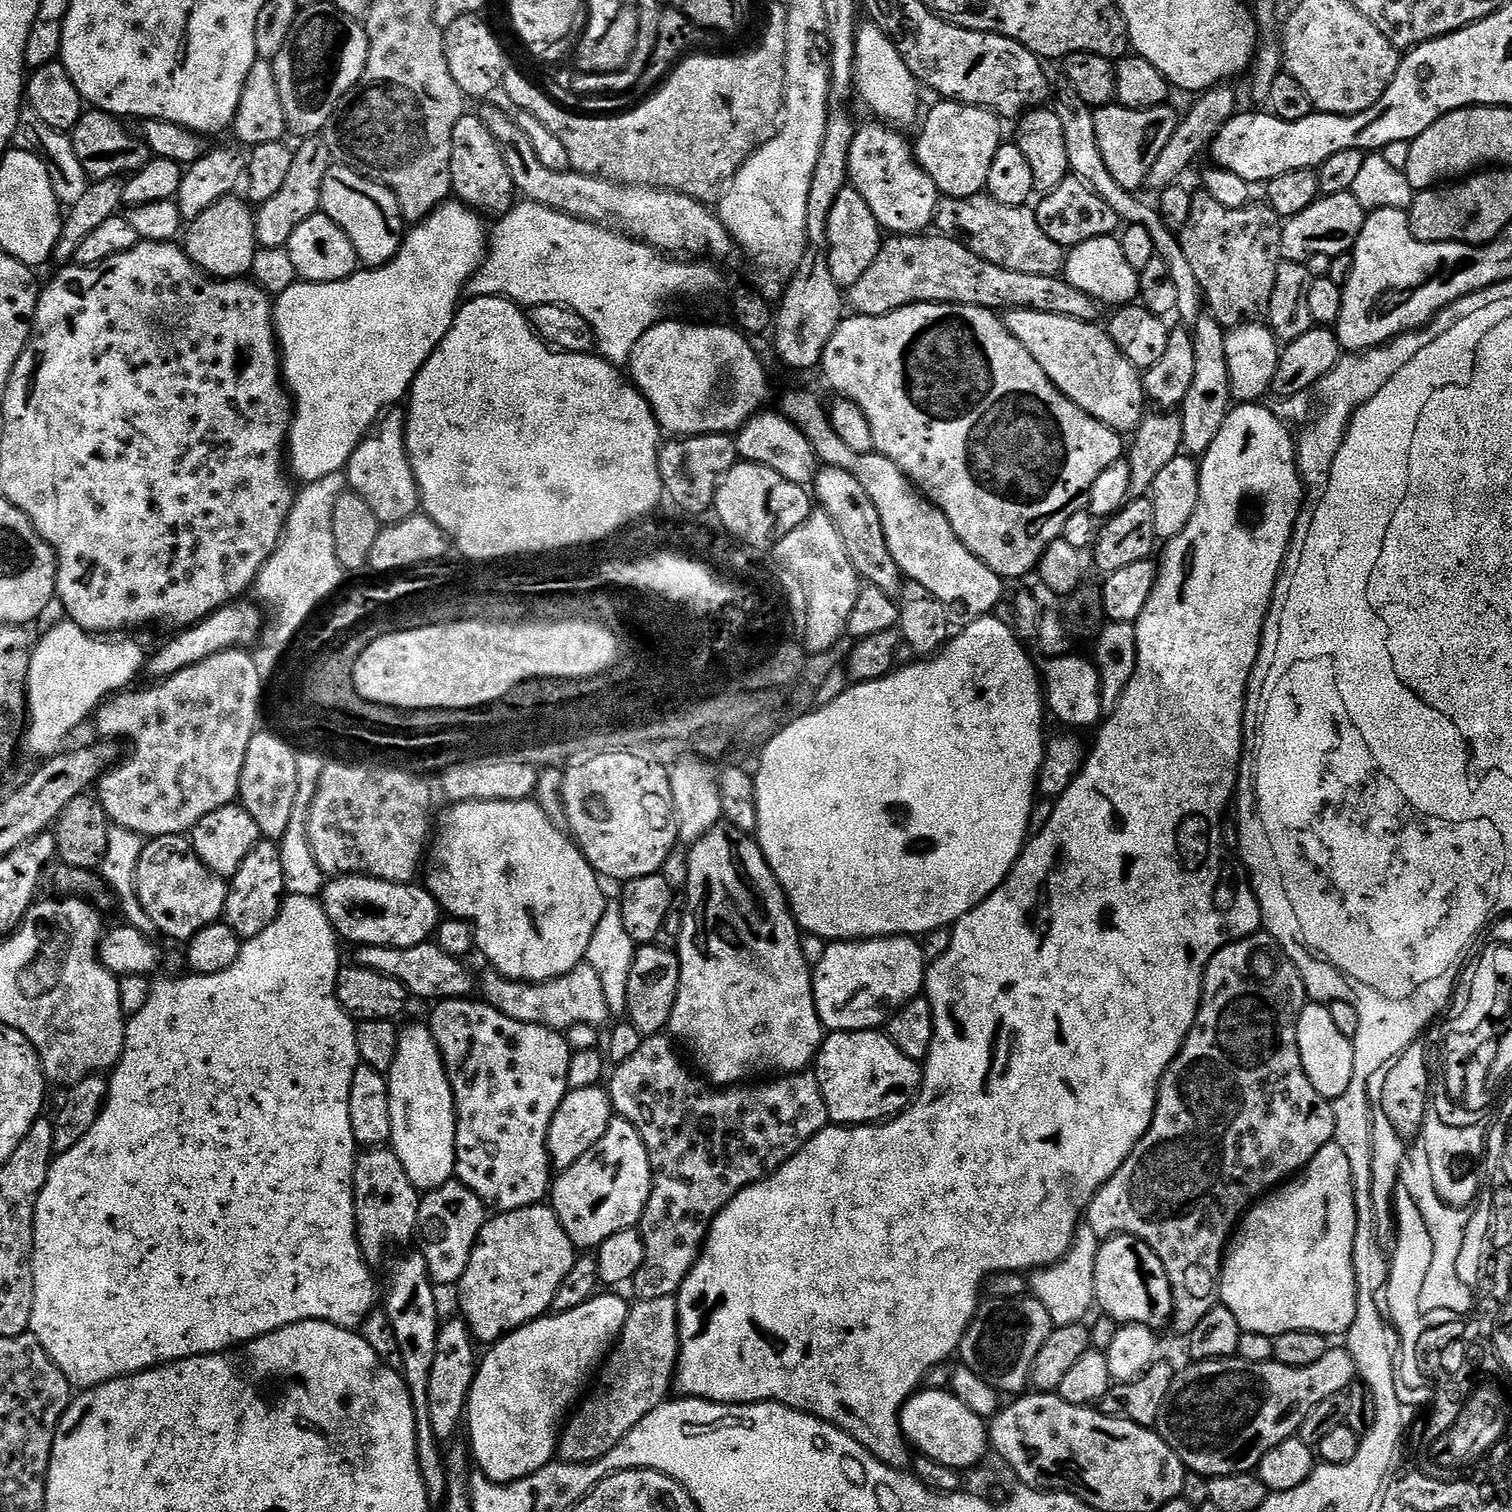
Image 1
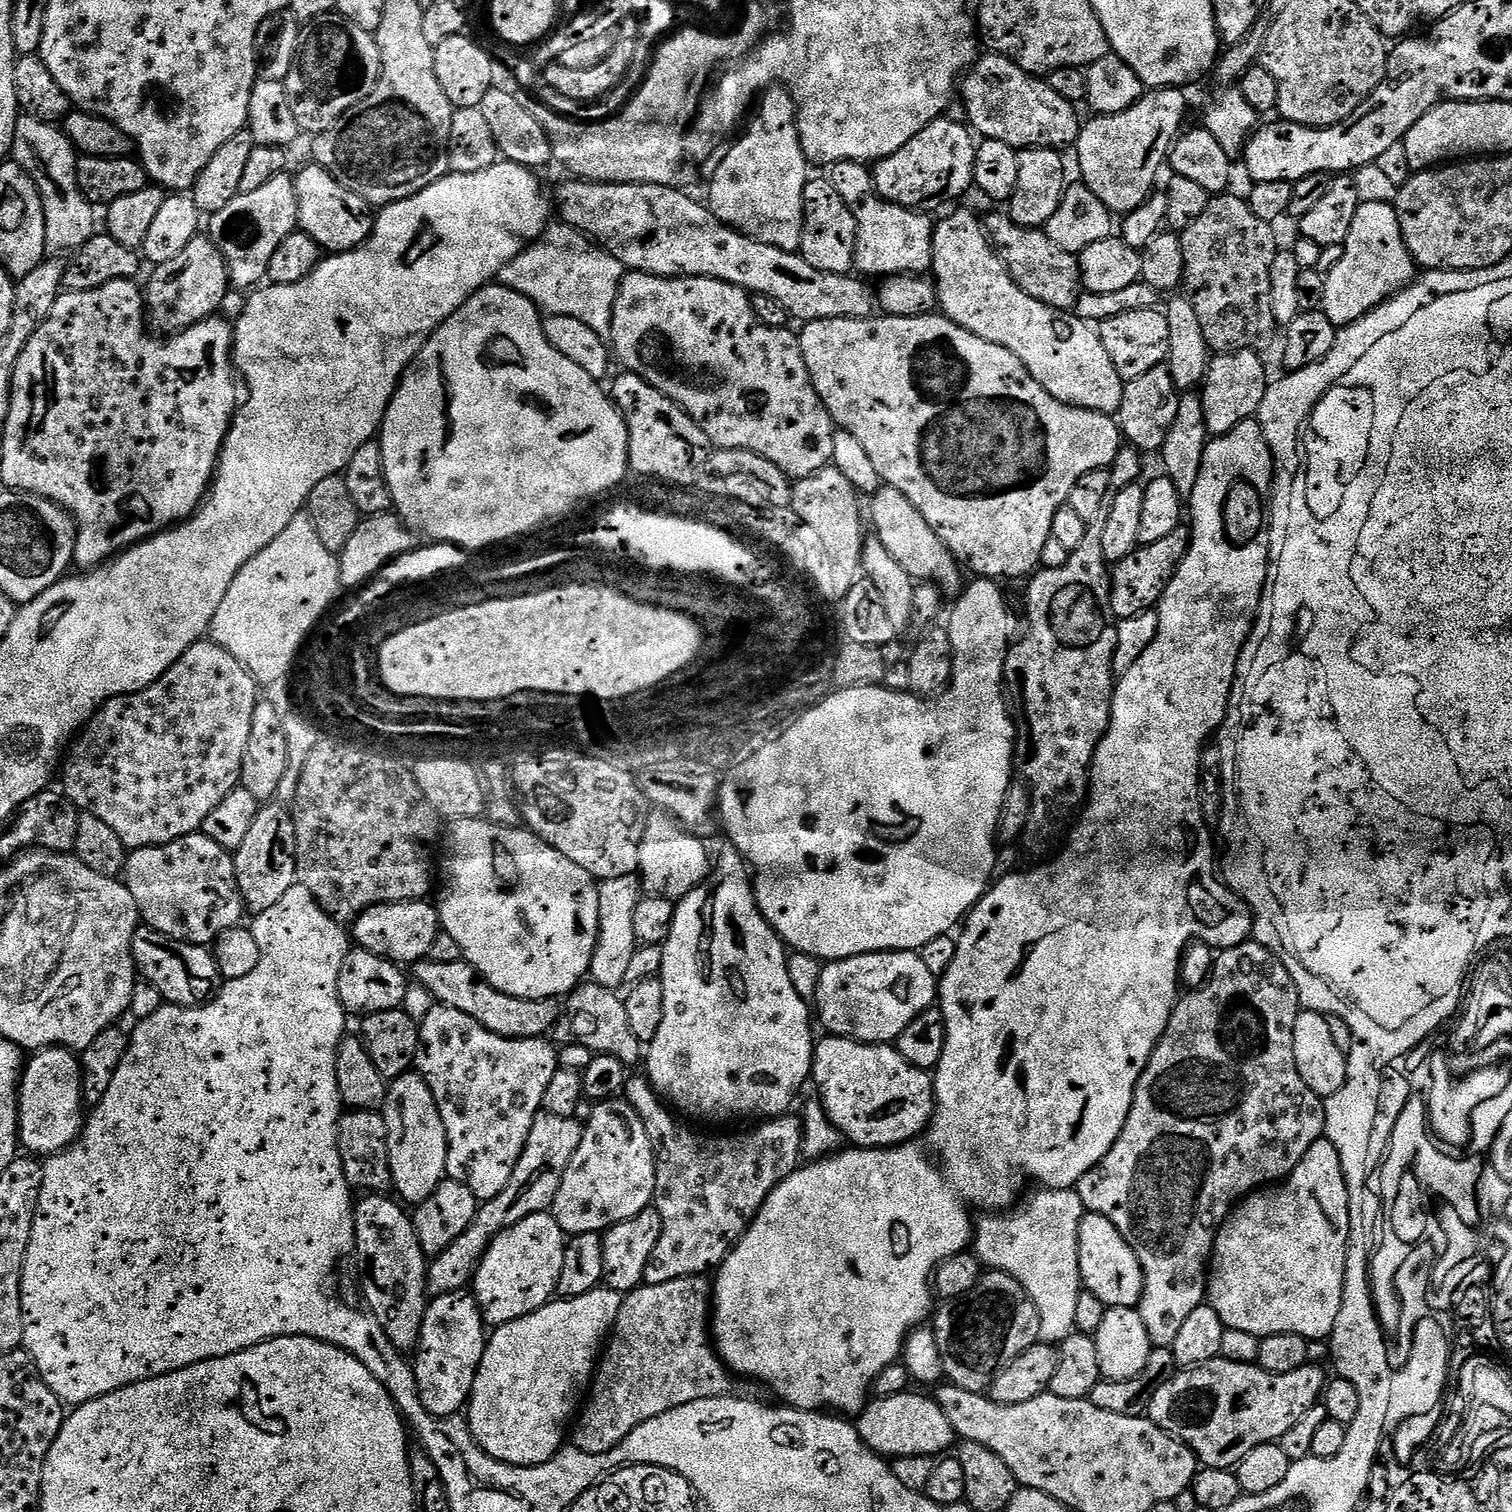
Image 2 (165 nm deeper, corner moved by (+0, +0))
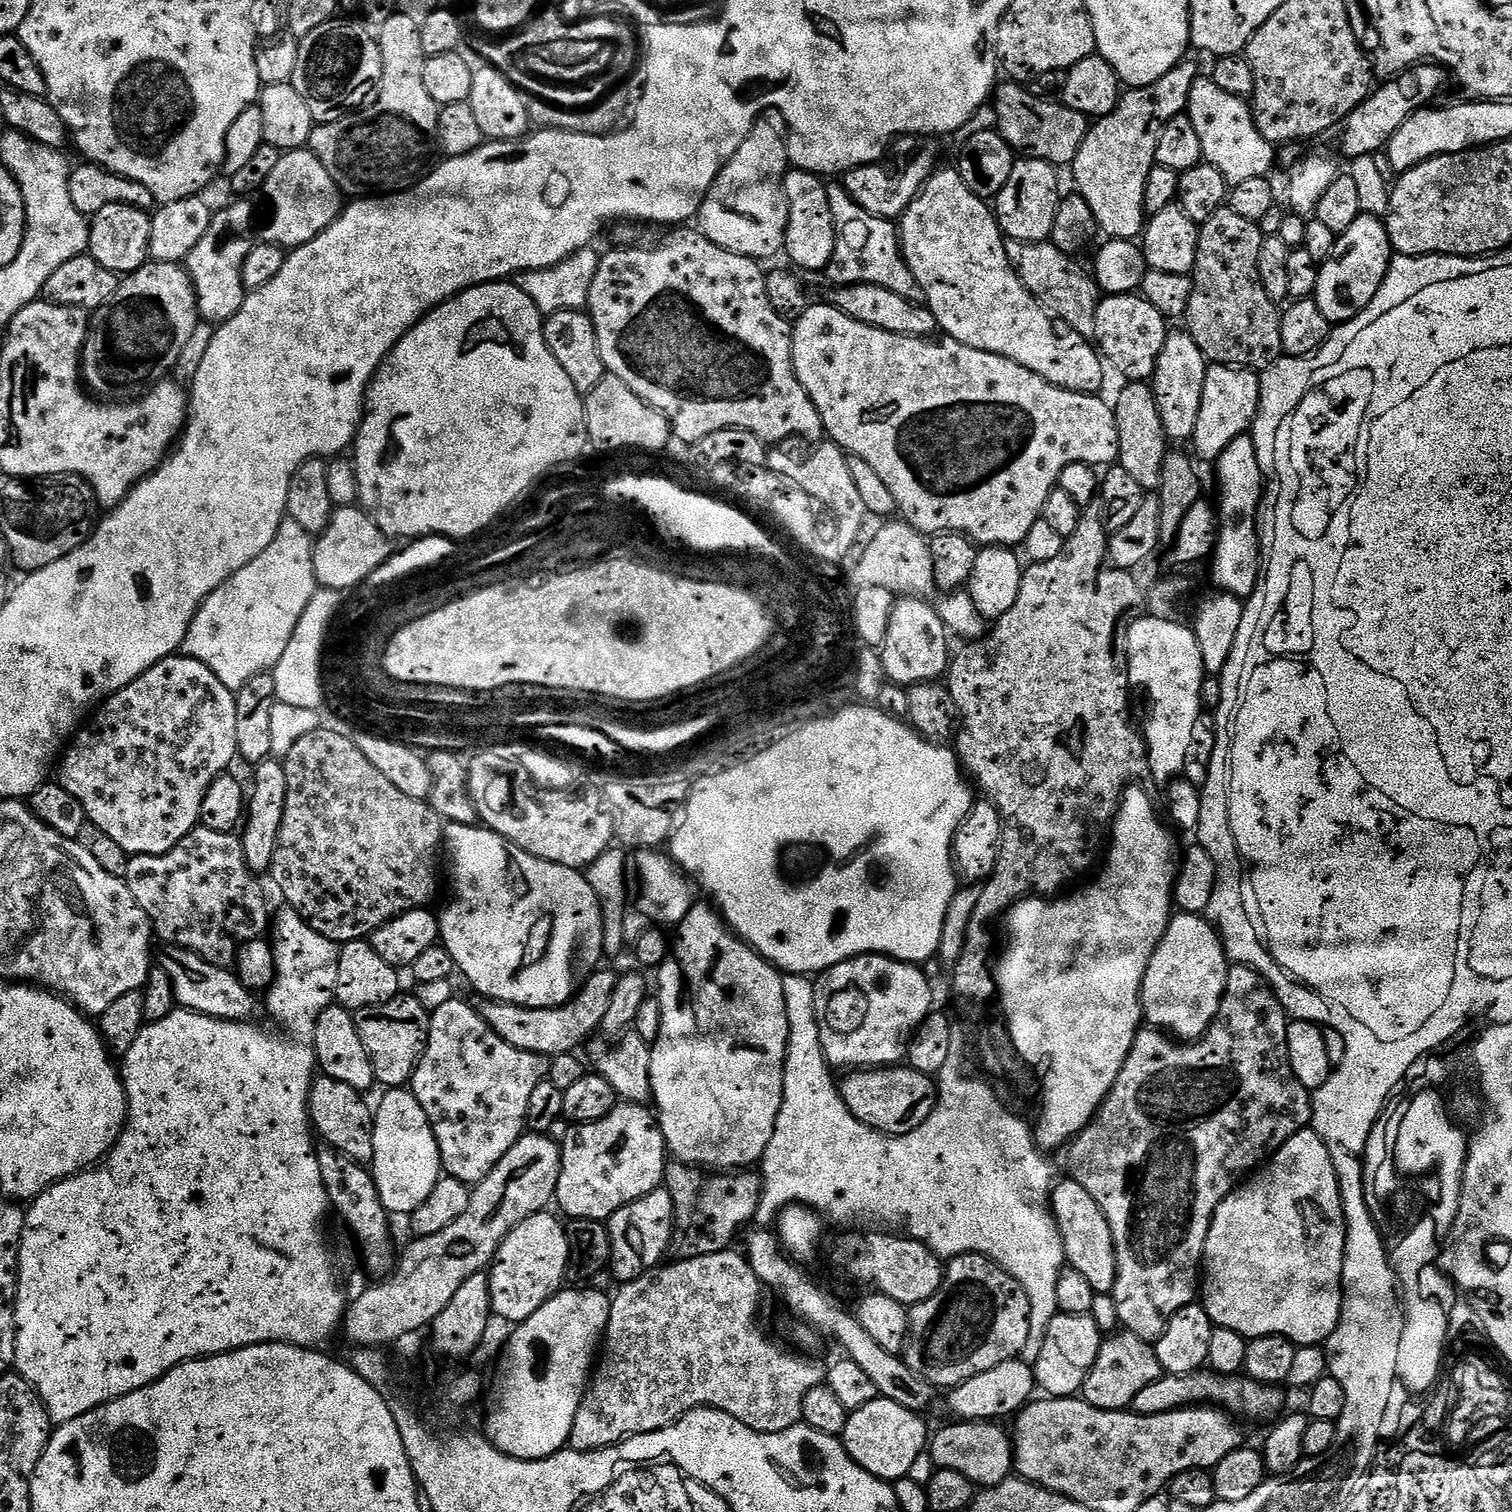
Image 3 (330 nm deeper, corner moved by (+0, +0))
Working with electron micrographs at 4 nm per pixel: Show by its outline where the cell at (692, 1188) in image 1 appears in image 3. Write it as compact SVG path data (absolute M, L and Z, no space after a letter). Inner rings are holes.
M672 1162L664 1169L663 1187L668 1189L670 1198L674 1198L676 1220L672 1224L672 1247L670 1256L673 1261L690 1258L706 1258L706 1254L727 1252L733 1247L736 1235L749 1227L748 1223L756 1220L756 1211L760 1209L762 1180L755 1171L740 1170L735 1174L709 1174L703 1168L691 1164Z

